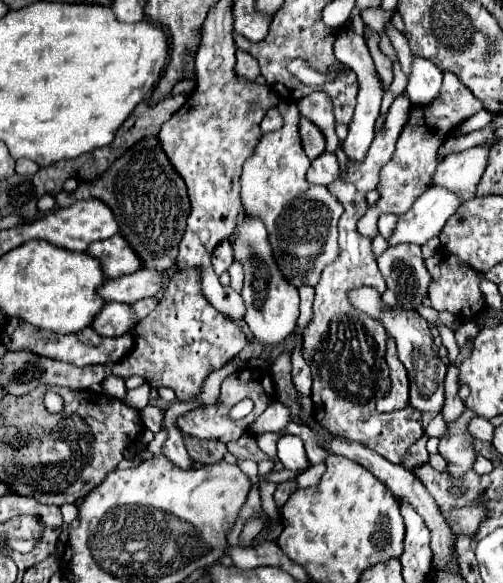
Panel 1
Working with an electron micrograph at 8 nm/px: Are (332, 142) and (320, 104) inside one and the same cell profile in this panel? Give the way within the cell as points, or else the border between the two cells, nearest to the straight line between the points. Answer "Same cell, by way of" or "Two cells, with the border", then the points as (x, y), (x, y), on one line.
Same cell, by way of (327, 123)

